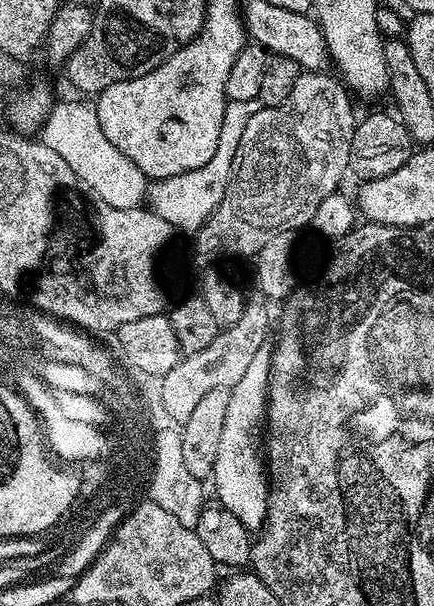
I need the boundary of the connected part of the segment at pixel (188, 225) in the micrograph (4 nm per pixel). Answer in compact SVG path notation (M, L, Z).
M259 98L253 101L228 102L221 125L221 141L217 145L217 153L213 153L213 158L201 169L193 169L177 177L154 180L147 188L146 206L155 211L157 217L165 217L165 221L169 221L169 225L176 232L198 231L223 199L231 176L233 157L237 153L237 145L241 145L241 133L245 133L245 125L249 125L249 117L253 117L253 113L257 113L263 107L263 102Z

